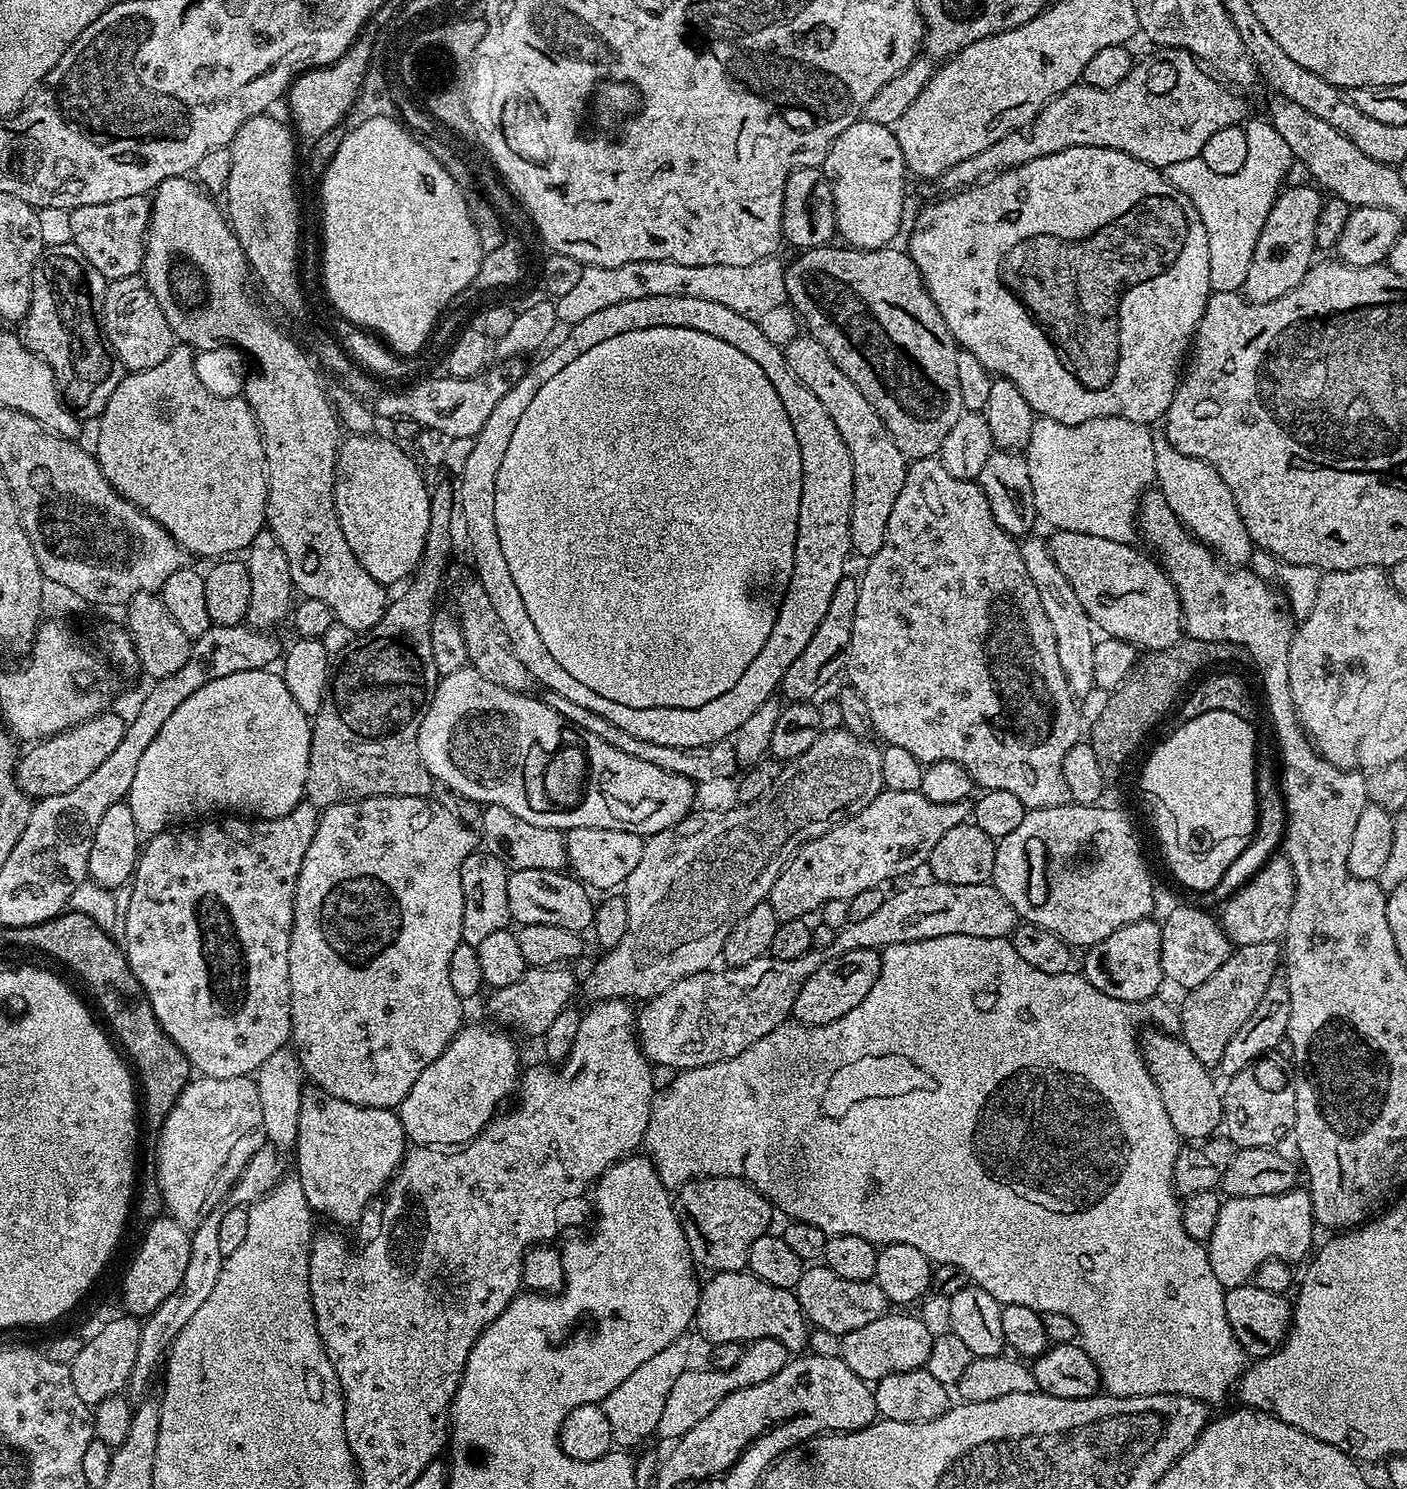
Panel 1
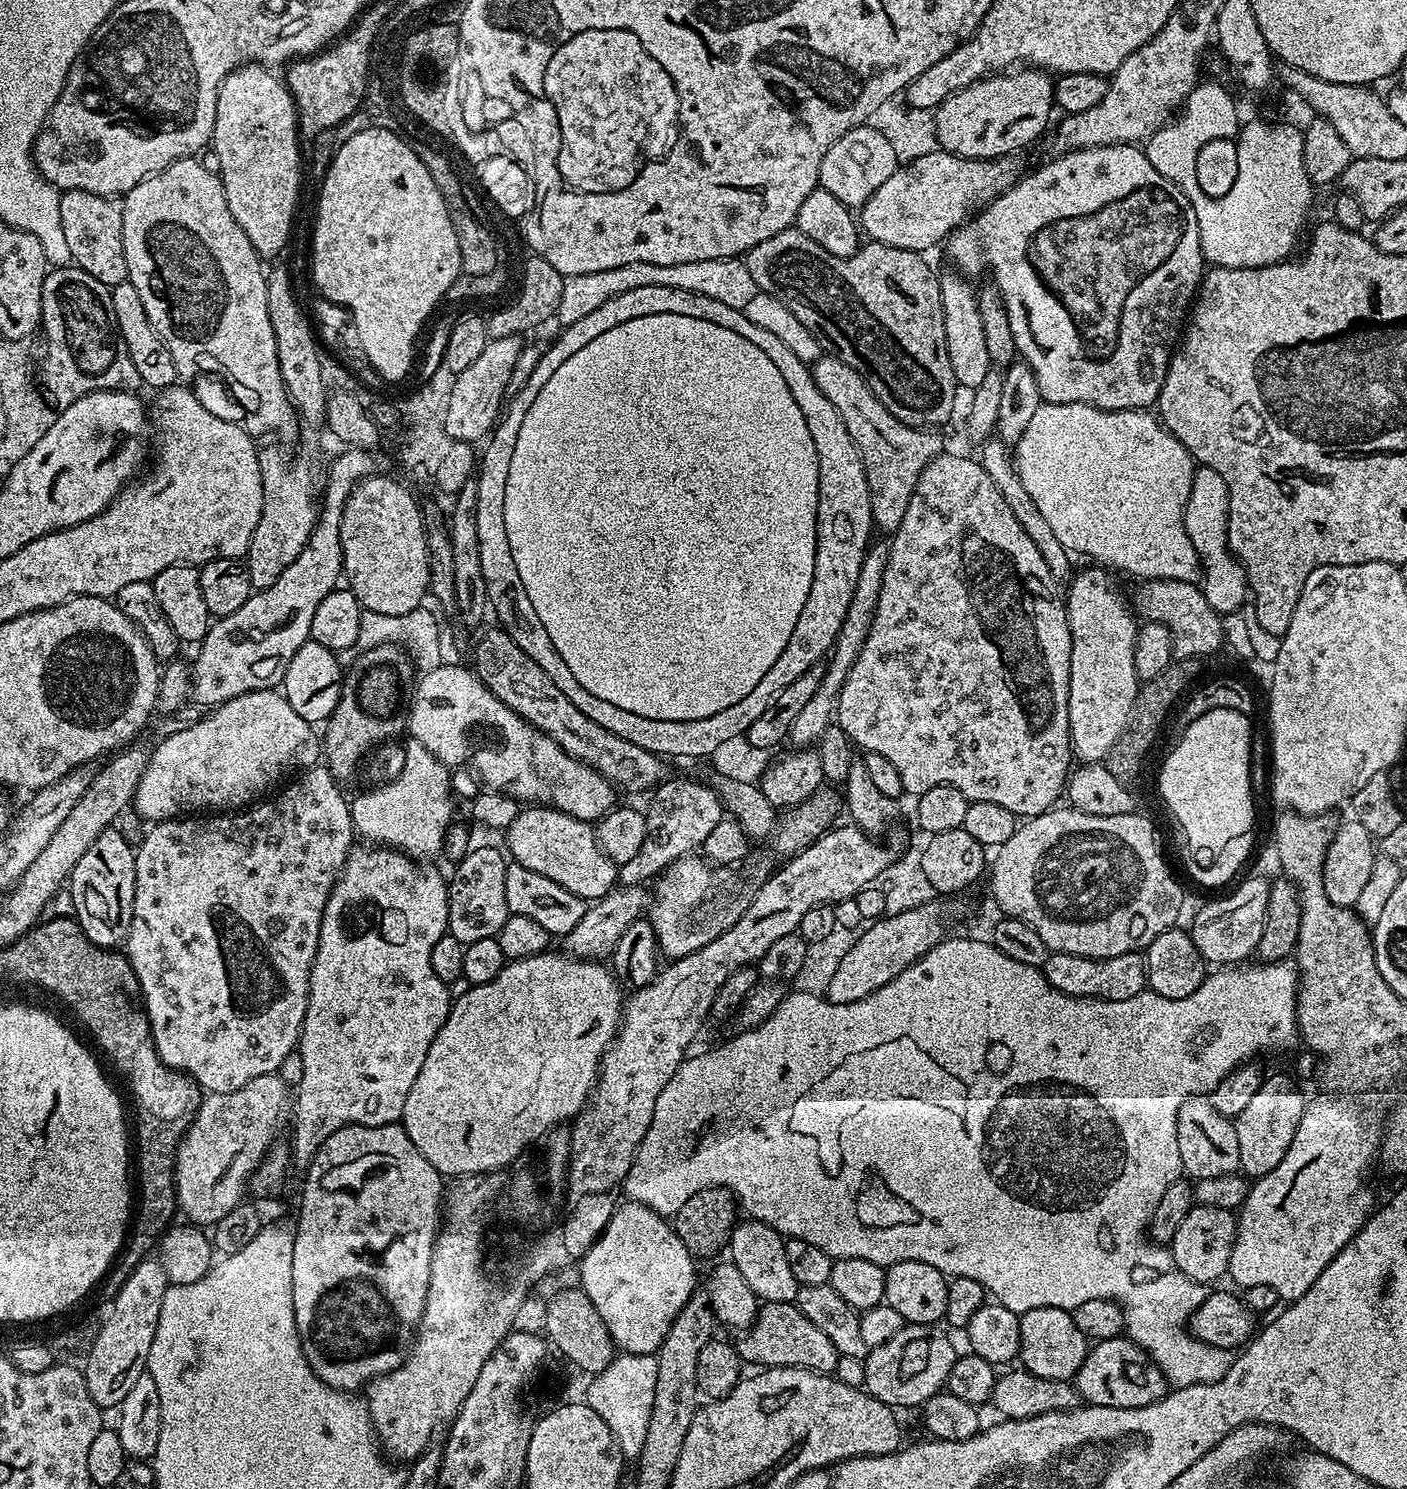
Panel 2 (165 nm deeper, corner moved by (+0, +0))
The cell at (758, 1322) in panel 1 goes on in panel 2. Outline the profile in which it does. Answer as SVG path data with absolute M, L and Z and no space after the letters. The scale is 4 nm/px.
M767 1302L759 1305L756 1313L756 1319L741 1340L735 1341L737 1352L740 1353L740 1359L745 1365L760 1364L761 1369L766 1368L805 1368L811 1372L821 1374L832 1374L837 1371L840 1354L837 1352L834 1344L830 1342L826 1335L822 1334L818 1327L814 1326L806 1314L802 1312L795 1303L791 1304L770 1304Z

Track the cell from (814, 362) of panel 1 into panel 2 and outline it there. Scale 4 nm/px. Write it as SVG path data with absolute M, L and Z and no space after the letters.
M821 354L811 361L810 367L818 390L822 390L822 394L830 398L834 410L842 414L842 422L846 422L846 430L850 430L850 438L854 438L860 451L866 482L870 486L873 525L885 534L896 532L906 514L906 506L910 506L910 498L918 486L922 470L926 470L929 462L945 451L943 438L939 436L939 431L912 428L894 418L894 414L878 402L862 374L858 374L858 370L850 370L850 366L836 356Z

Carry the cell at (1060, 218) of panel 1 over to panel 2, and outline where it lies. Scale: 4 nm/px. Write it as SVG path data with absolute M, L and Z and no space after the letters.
M1103 144L1097 148L1075 148L1072 152L1061 152L1053 157L1049 164L1042 165L1037 172L1029 171L1014 187L1006 190L997 200L961 224L946 241L948 256L965 277L976 276L987 268L992 271L990 280L998 286L1004 299L1006 318L1010 318L1010 334L1014 334L1019 359L1028 364L1030 370L1034 370L1034 378L1038 380L1038 390L1043 403L1089 404L1111 412L1151 409L1159 401L1160 391L1168 373L1168 364L1172 361L1174 345L1178 340L1178 329L1185 323L1186 313L1206 271L1194 206L1178 185L1158 174L1154 166L1150 166L1150 158L1143 147L1135 144Z

